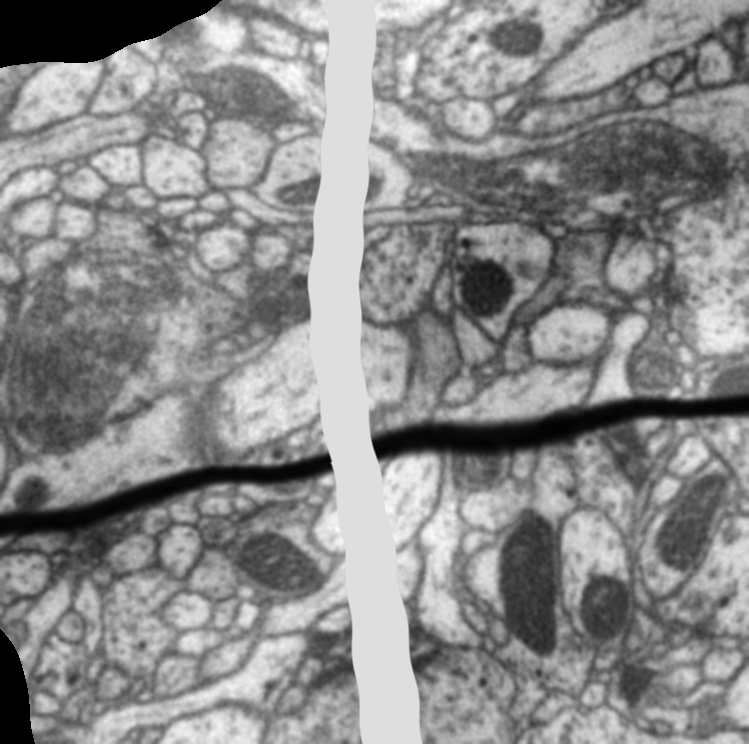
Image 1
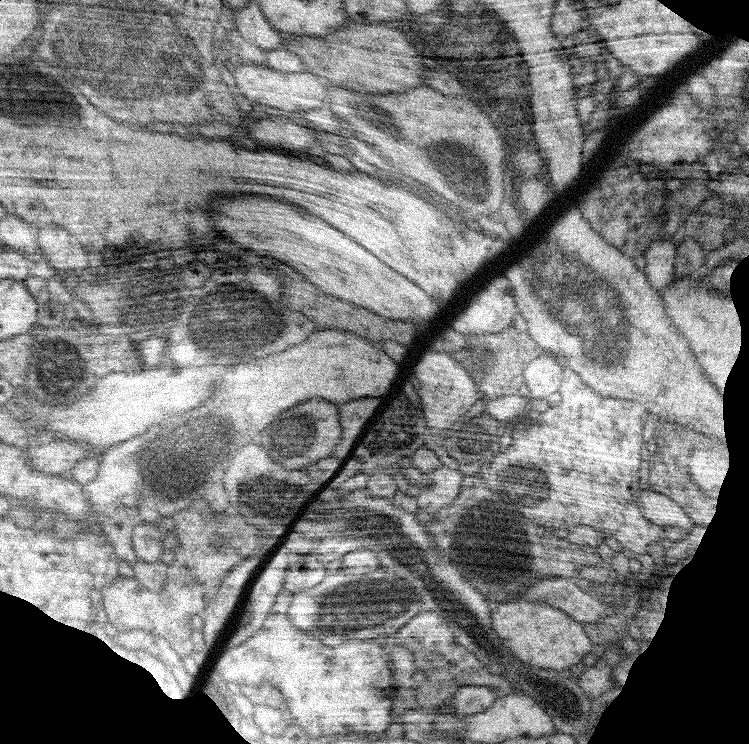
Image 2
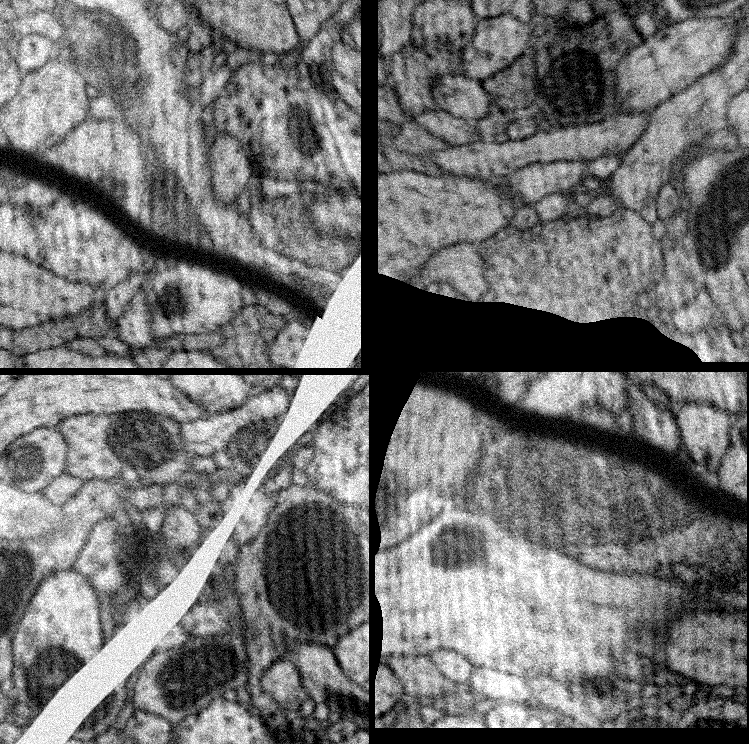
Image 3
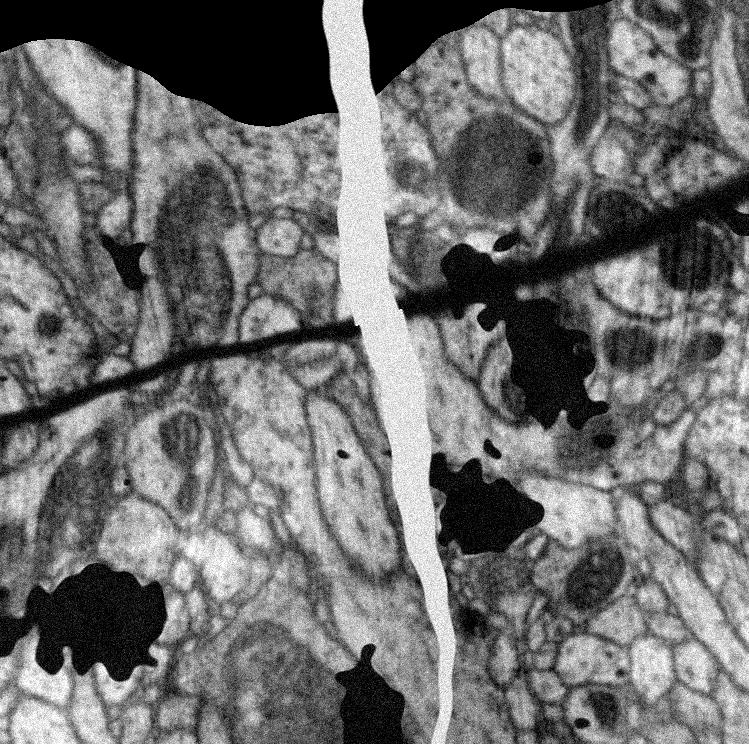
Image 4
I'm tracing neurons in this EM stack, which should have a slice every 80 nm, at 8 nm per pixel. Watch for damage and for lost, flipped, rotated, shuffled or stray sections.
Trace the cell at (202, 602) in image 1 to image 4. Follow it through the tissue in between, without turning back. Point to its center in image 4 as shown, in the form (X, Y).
(652, 672)

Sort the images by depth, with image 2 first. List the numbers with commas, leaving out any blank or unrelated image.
2, 4, 3, 1

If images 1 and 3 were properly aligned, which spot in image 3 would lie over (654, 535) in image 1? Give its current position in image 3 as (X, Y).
(155, 665)

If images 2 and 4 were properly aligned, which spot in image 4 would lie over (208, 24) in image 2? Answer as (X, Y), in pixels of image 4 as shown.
(202, 659)

